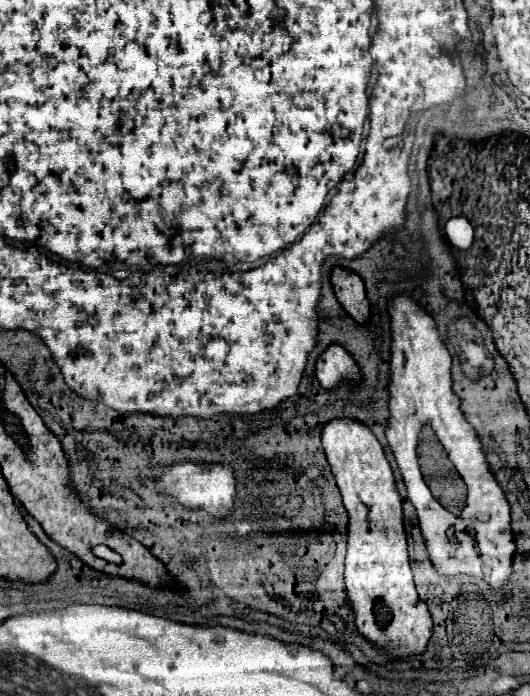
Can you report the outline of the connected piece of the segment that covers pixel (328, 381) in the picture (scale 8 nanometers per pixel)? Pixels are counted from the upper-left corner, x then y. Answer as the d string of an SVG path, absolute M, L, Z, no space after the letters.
M330 344L316 360L316 378L322 388L330 390L346 376L352 380L358 378L356 364L340 344Z

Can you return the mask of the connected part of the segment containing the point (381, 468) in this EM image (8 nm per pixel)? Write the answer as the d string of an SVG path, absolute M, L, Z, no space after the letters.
M354 418L326 422L320 440L348 512L346 590L348 604L356 614L358 632L394 658L420 654L432 636L432 620L414 588L402 522L402 500L384 448L372 430Z

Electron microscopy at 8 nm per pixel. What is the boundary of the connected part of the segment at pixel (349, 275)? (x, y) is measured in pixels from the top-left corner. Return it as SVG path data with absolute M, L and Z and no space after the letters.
M334 266L332 274L330 274L330 284L332 284L332 290L334 290L338 302L342 304L342 308L356 322L360 322L360 324L366 322L370 316L370 304L366 300L362 278L350 270Z

